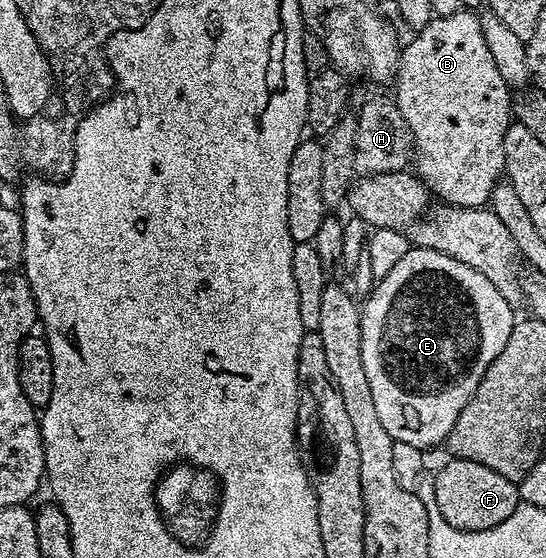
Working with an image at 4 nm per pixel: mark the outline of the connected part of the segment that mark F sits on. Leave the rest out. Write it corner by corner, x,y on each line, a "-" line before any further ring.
449,459
436,474
432,484
432,501
437,515
459,532
485,532
501,525
521,507
519,485
508,478
466,459

